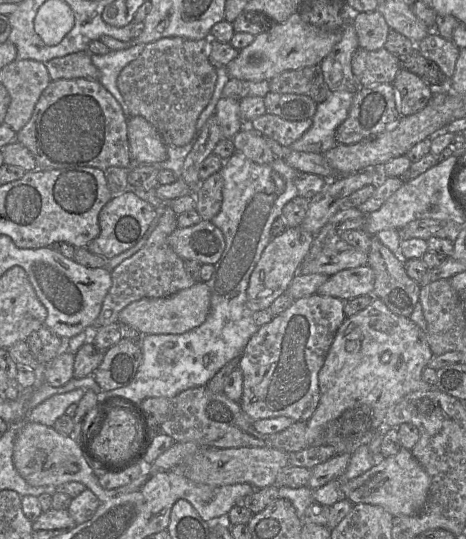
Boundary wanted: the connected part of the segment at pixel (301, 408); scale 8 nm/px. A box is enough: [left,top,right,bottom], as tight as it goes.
[240,293,346,422]

